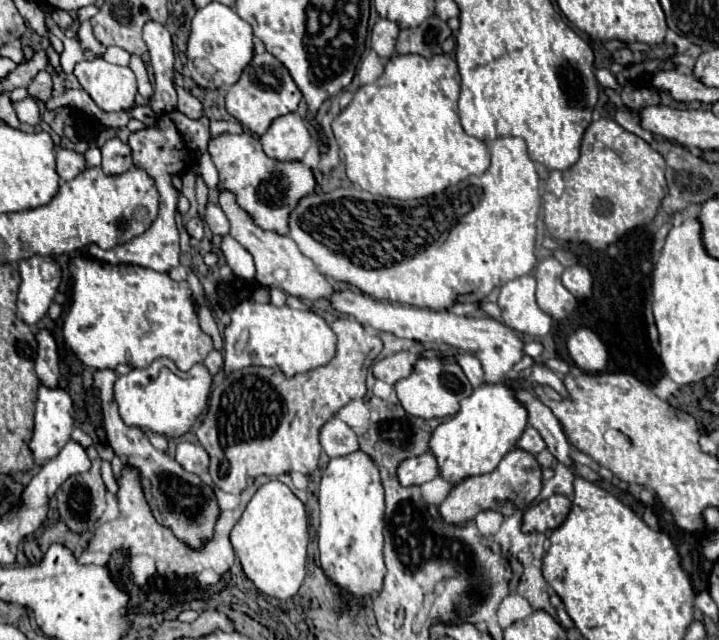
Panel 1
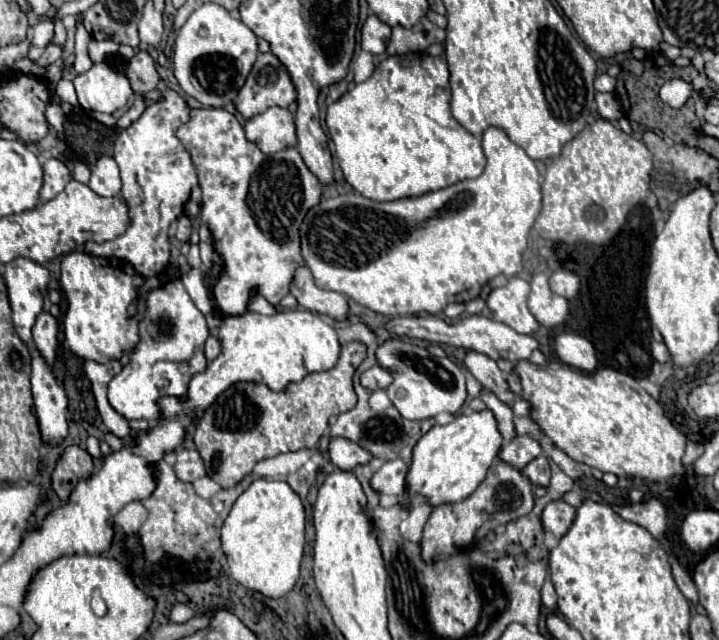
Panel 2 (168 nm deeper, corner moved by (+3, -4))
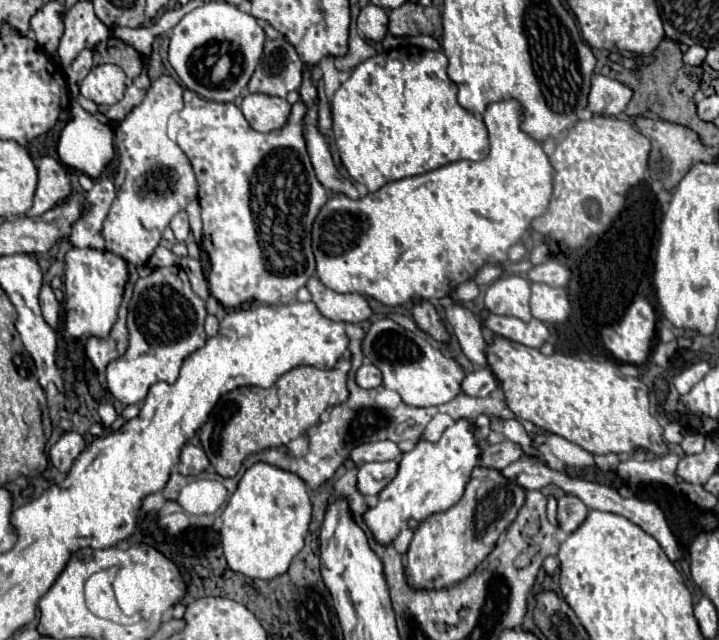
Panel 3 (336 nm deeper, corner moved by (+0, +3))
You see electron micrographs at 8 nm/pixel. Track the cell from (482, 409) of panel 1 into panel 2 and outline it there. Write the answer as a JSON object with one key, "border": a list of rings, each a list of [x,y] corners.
{"border":[[[488,407],[468,415],[462,413],[448,425],[434,425],[414,447],[412,465],[406,479],[408,495],[402,503],[410,507],[416,493],[426,495],[434,507],[466,499],[484,481],[492,461],[500,455],[502,441],[504,439],[498,431],[496,417]]]}

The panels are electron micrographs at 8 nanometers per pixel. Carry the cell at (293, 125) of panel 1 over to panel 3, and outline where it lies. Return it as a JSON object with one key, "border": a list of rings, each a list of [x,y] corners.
{"border":[[[245,94],[241,102],[241,110],[247,118],[247,122],[259,130],[259,132],[271,132],[283,128],[287,122],[287,116],[291,112],[291,104],[285,98],[269,96],[269,94]]]}

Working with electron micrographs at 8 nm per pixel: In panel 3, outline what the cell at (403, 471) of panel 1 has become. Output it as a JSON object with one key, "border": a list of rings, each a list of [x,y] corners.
{"border":[[[379,462],[379,464],[361,464],[357,472],[357,490],[365,496],[379,494],[397,472],[397,462]]]}

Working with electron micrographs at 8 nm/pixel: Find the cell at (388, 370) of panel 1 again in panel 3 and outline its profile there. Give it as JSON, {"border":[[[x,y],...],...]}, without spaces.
{"border":[[[365,362],[357,374],[355,374],[355,382],[361,386],[361,388],[379,388],[383,384],[383,376],[379,372],[379,368],[375,368],[373,364]]]}

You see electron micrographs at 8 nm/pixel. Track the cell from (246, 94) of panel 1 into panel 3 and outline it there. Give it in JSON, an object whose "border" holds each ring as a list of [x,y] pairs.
{"border":[[[279,34],[279,38],[265,42],[263,58],[261,58],[251,82],[249,82],[249,92],[263,92],[269,96],[285,98],[287,92],[299,90],[301,78],[303,78],[303,62],[301,62],[297,50],[287,42],[287,38]]]}

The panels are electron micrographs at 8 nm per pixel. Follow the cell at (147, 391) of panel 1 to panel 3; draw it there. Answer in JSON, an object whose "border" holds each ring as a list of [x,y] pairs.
{"border":[[[181,266],[155,268],[149,276],[139,278],[135,282],[135,290],[129,302],[129,312],[127,312],[127,330],[129,330],[127,352],[121,358],[111,360],[105,370],[109,392],[123,404],[137,404],[147,396],[147,390],[151,384],[161,382],[161,380],[175,382],[183,360],[207,342],[207,336],[203,330],[205,316],[207,316],[205,302],[191,290],[189,278]]]}

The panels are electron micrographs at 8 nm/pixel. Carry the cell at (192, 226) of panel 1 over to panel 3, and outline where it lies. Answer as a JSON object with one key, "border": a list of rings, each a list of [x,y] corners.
{"border":[[[179,212],[177,216],[173,216],[171,220],[171,230],[177,238],[177,242],[183,242],[189,236],[189,222],[187,222],[187,212]]]}

